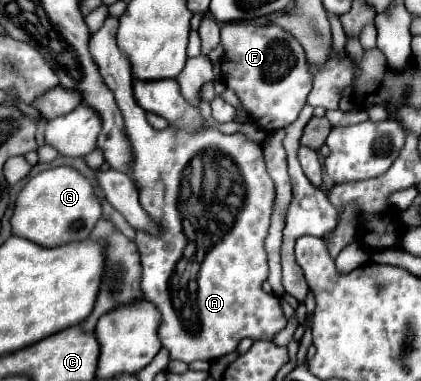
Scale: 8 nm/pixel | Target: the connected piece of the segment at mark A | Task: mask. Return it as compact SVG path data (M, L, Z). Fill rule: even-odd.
M108 17L104 21L104 25L92 35L90 39L90 53L94 55L94 61L98 63L100 67L100 73L104 77L104 83L108 85L108 89L114 93L116 97L116 103L124 115L124 123L126 123L126 133L132 141L132 147L134 147L134 175L132 179L136 181L138 185L138 191L140 191L140 203L144 207L144 211L158 223L160 231L162 231L162 237L152 237L152 235L146 235L146 233L136 233L136 245L138 245L138 253L140 253L140 265L142 265L142 277L144 277L144 283L142 283L142 293L148 301L152 301L160 313L162 313L162 325L160 325L160 339L162 339L162 345L168 349L170 353L170 359L178 359L178 361L184 361L184 363L192 363L192 361L214 361L218 357L224 357L232 351L236 351L238 343L244 339L244 337L250 337L250 339L266 339L266 341L272 341L274 335L278 331L282 331L286 327L286 319L284 319L284 313L282 313L282 307L280 307L280 301L266 293L262 289L262 283L266 281L268 277L268 263L266 263L266 251L264 251L264 239L268 235L268 227L270 227L270 215L272 215L272 201L274 201L274 181L270 179L268 171L266 171L266 165L264 165L264 157L262 157L262 147L248 141L242 133L234 133L234 135L224 135L220 133L216 127L204 127L204 129L198 129L198 131L192 131L192 133L186 133L186 131L178 131L178 129L172 129L172 127L166 127L164 131L156 131L148 125L146 121L146 111L138 107L134 95L132 95L132 71L130 71L130 63L128 59L124 57L124 53L118 49L116 45L116 31L118 31L118 17Z

